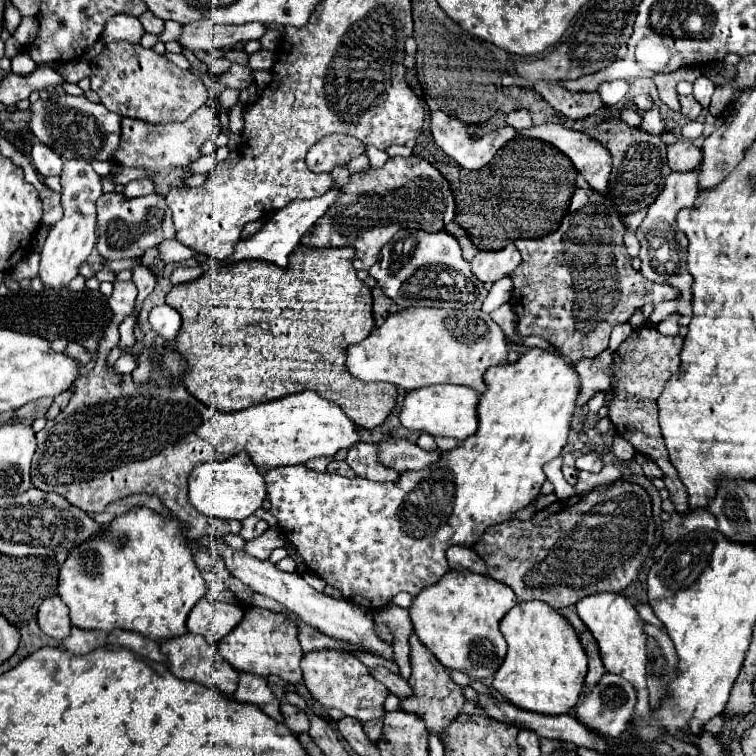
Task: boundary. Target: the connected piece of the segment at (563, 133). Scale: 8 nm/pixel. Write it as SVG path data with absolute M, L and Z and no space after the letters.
M553 123L531 125L529 129L517 133L555 145L573 161L577 171L587 179L587 183L595 191L605 193L607 177L611 171L611 159L609 159L609 151L605 151L601 143L593 143L593 139L589 139L581 131L571 131Z

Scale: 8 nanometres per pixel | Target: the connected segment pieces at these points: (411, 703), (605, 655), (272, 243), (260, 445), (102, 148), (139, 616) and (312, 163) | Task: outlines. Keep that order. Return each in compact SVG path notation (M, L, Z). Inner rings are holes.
M411 635L411 677L409 677L409 687L413 689L413 695L407 699L399 701L399 709L405 713L413 713L419 715L429 733L435 733L439 739L441 735L445 735L449 723L453 719L459 717L459 713L463 711L463 687L459 687L457 683L451 681L449 673L437 663L437 659L433 659L433 655L429 655L429 651L425 651L425 647L421 647L421 641Z
M597 593L581 599L577 605L577 615L585 623L585 627L591 631L599 645L601 661L607 673L621 675L627 679L637 693L637 705L635 713L642 719L648 719L651 715L649 705L649 693L647 693L647 683L645 683L645 665L647 665L647 639L643 633L643 619L639 619L635 607L623 597L623 595L609 595L609 593Z
M329 189L325 195L321 197L313 197L313 199L297 199L293 203L289 203L289 207L283 207L281 211L275 211L273 217L263 225L261 231L257 231L255 235L251 235L249 239L241 239L235 245L233 255L229 255L229 259L225 261L213 261L209 259L207 263L211 267L219 267L219 265L227 265L229 263L237 263L237 261L247 261L247 259L261 259L261 261L269 261L269 263L277 263L279 267L287 265L289 253L299 245L299 237L327 211L329 203L333 203L333 199L337 199L339 189Z
M133 281L115 283L113 295L109 299L113 319L99 341L95 367L75 381L75 393L69 405L55 419L47 421L47 425L37 433L37 451L33 455L31 481L33 487L37 487L39 491L59 493L71 505L83 509L89 515L105 511L109 503L127 495L151 493L157 495L163 505L177 515L177 519L191 525L191 539L197 539L201 535L227 535L237 533L241 529L241 523L221 523L221 519L205 519L205 515L197 515L197 511L193 511L193 507L189 507L187 503L187 475L199 463L225 461L243 451L259 469L267 471L273 467L305 463L313 457L333 457L339 449L347 449L359 443L357 427L353 425L353 421L347 419L347 415L335 403L319 397L315 391L303 391L277 401L253 405L239 413L219 413L195 399L177 379L173 379L169 387L157 387L157 383L139 385L133 381L131 375L115 373L115 369L107 365L107 357L117 345L119 325L135 309L136 298L137 287Z
M57 95L57 99L51 103L51 99L37 99L35 103L29 105L29 121L27 127L31 131L31 135L41 141L43 145L51 147L57 155L61 155L63 159L85 159L85 161L109 161L113 157L113 149L119 147L119 135L121 135L121 117L113 111L107 111L101 103L91 103L87 101L83 95L73 97L73 95Z
M141 507L121 515L121 519L115 519L109 527L117 527L117 531L129 531L129 543L125 543L125 547L113 547L109 539L93 539L93 543L75 547L61 567L57 589L63 603L71 609L71 623L89 631L135 631L155 641L185 635L185 619L195 603L205 595L205 581L195 567L189 541L183 537L177 519L161 519L161 515L153 515L153 511Z
M333 133L317 141L309 149L305 161L309 169L321 173L321 171L333 169L335 165L347 165L354 157L360 156L364 150L365 147L359 139L351 135Z

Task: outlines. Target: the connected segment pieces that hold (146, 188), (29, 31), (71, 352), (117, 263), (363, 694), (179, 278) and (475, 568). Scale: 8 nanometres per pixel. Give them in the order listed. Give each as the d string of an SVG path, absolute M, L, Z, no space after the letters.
M137 179L137 181L131 181L125 185L123 197L135 199L139 195L149 195L149 193L153 193L153 181L151 179Z
M23 17L13 37L15 37L23 47L29 47L29 45L35 41L37 31L39 31L39 27L37 27L37 19L35 19L35 17Z
M69 343L67 347L65 347L65 351L63 351L67 357L71 357L71 359L75 359L77 363L79 363L79 367L85 367L89 361L91 361L91 355L79 345L79 343Z
M125 259L125 260L115 260L115 261L105 261L103 264L103 267L106 269L110 269L111 271L115 271L116 273L124 270L124 269L130 269L132 270L132 268L136 265L136 264L140 264L142 265L141 261L136 261L136 260L132 260L132 259Z
M315 651L315 653L303 655L301 671L303 671L305 687L321 707L339 709L361 723L369 719L385 717L383 701L389 695L389 691L381 683L373 681L373 677L369 675L369 669L353 653Z
M177 267L177 269L173 271L173 275L171 275L171 283L173 283L173 285L189 283L189 281L197 279L201 273L203 273L201 267L193 267L193 269L189 269L189 267Z
M451 547L447 551L447 561L451 569L467 569L471 573L479 573L479 575L487 575L485 569L485 561L473 551L473 549L465 549L465 547Z

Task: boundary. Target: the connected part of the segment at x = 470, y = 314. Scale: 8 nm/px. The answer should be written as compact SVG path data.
M411 307L403 309L399 313L393 313L385 319L385 323L371 331L367 339L363 339L357 345L351 345L347 349L347 369L353 377L359 381L371 383L371 381L387 381L393 383L405 391L413 391L425 385L435 383L453 383L453 385L465 385L479 393L485 391L483 373L491 365L505 365L509 345L505 341L505 335L501 327L481 309L431 309L431 307Z

